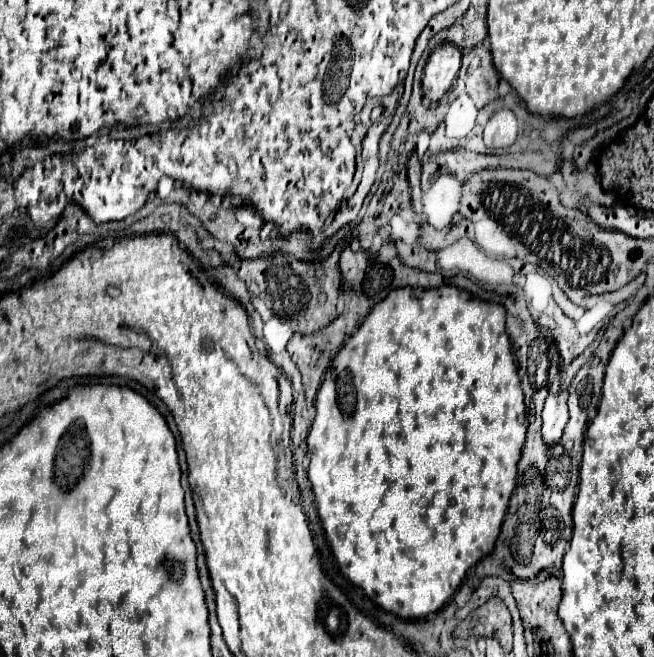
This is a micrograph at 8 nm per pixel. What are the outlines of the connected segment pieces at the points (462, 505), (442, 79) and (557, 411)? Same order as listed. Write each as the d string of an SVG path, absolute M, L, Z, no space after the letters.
M455 286L437 288L435 302L429 302L427 294L429 290L423 288L397 288L385 300L381 300L381 304L377 304L369 316L365 316L359 330L345 342L325 372L315 398L317 416L307 436L311 460L307 472L321 524L341 572L353 584L363 588L363 592L375 604L401 618L423 618L443 608L443 604L451 600L461 586L467 570L493 550L503 516L507 512L509 496L515 488L517 460L521 456L521 446L525 442L525 430L529 424L517 366L511 356L511 342L505 332L505 308L501 304L483 302L471 292L459 290Z
M453 42L439 44L425 66L423 92L431 102L439 102L453 88L457 72L461 68L461 48Z
M559 392L557 396L549 396L545 400L545 408L543 408L543 426L541 426L541 438L543 444L547 448L553 448L561 442L563 436L563 428L569 420L567 414L567 402L565 402L567 392Z

